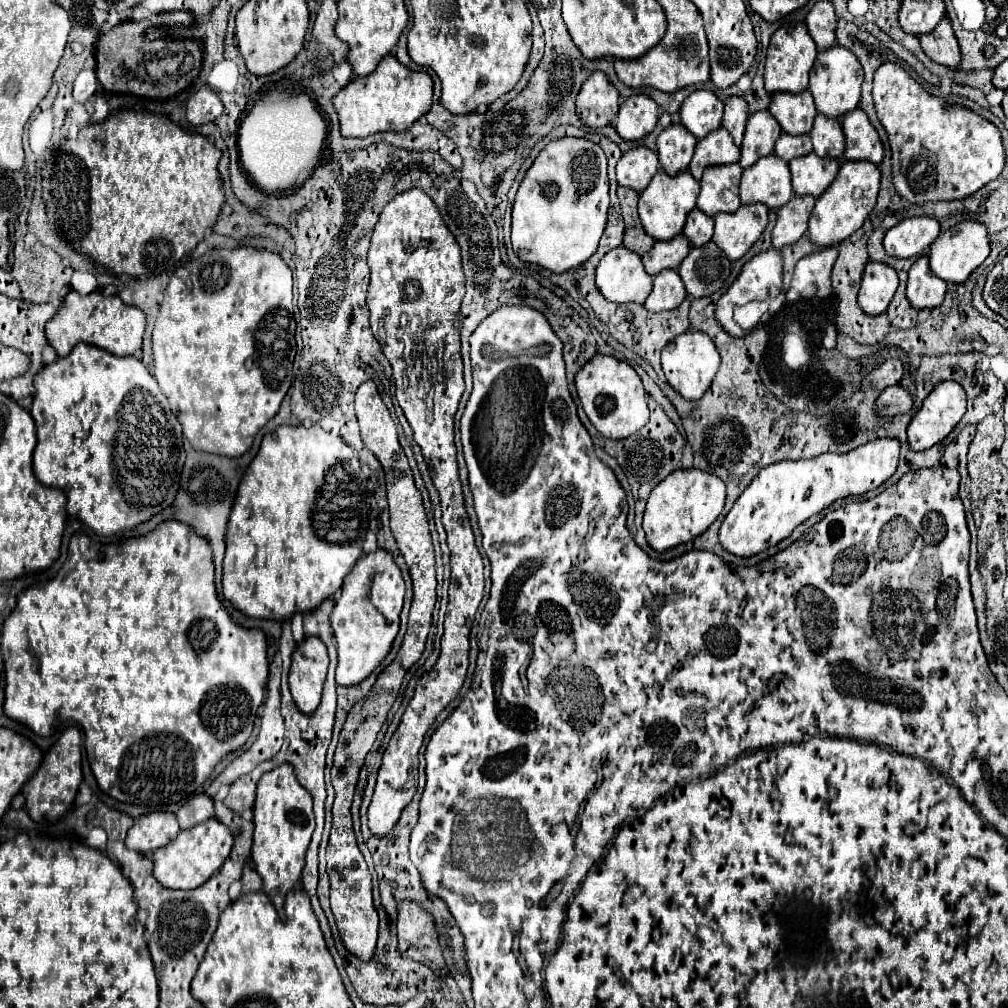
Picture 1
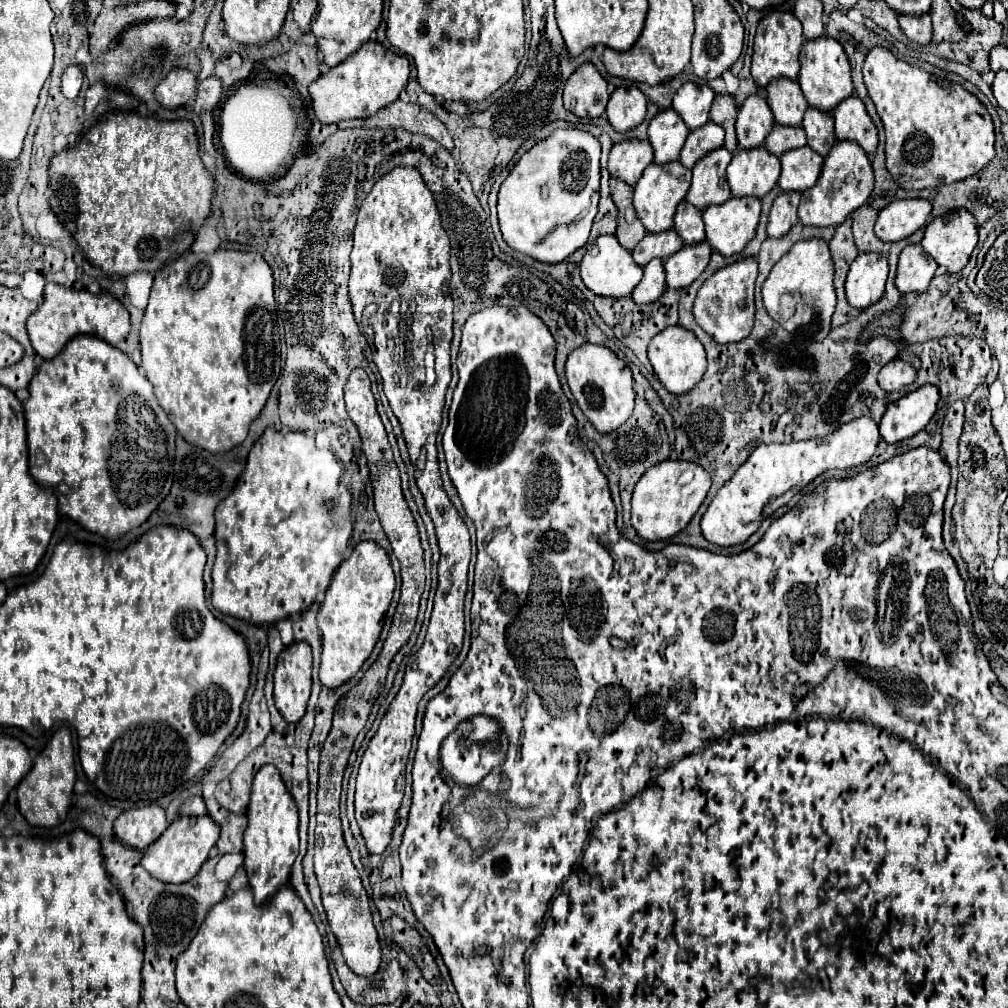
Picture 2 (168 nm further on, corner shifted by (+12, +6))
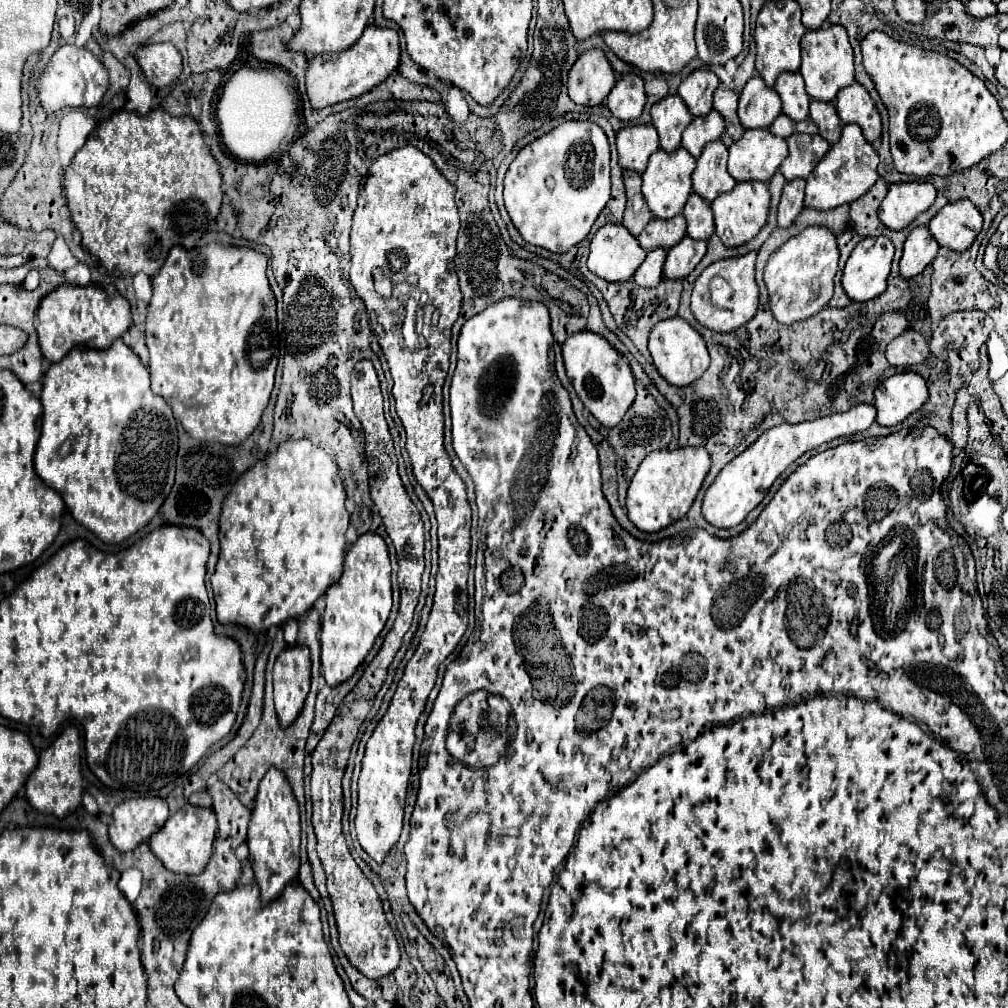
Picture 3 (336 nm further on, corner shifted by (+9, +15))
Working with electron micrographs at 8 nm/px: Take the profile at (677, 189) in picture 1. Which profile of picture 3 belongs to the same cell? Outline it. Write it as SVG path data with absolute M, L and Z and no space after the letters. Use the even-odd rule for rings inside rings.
M661 148L653 152L649 158L647 170L643 172L643 196L657 218L673 218L675 214L681 214L689 194L691 194L691 174L695 170L695 158L687 154L683 148L677 148L675 152L663 152Z

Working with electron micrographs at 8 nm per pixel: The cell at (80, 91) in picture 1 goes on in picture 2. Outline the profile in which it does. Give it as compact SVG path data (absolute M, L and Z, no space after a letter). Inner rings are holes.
M70 65L64 75L62 75L62 93L68 97L68 99L76 99L78 97L78 91L82 87L82 79L84 79L84 73L78 65Z

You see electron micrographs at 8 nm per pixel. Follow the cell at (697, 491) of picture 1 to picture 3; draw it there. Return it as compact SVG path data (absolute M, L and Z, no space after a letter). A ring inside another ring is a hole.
M677 448L677 450L655 450L637 468L629 490L627 490L627 518L641 532L659 532L669 524L683 518L711 466L711 458L703 448Z

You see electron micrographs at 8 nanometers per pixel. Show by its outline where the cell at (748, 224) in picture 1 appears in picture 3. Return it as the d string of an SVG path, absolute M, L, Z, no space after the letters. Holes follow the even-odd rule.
M737 182L731 192L719 194L711 202L715 216L715 234L721 238L725 246L741 246L753 240L767 222L769 204L771 204L771 196L765 182Z

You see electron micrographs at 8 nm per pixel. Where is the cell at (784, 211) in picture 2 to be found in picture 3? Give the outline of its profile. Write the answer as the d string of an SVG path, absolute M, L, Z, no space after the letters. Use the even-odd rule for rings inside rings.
M791 180L783 188L783 196L779 202L779 228L789 228L797 214L803 210L805 196L805 180Z

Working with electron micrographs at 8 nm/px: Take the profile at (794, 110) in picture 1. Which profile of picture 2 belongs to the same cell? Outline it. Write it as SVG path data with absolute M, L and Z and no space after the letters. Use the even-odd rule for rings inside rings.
M778 77L766 87L766 101L778 125L798 127L808 109L798 81L788 77Z

